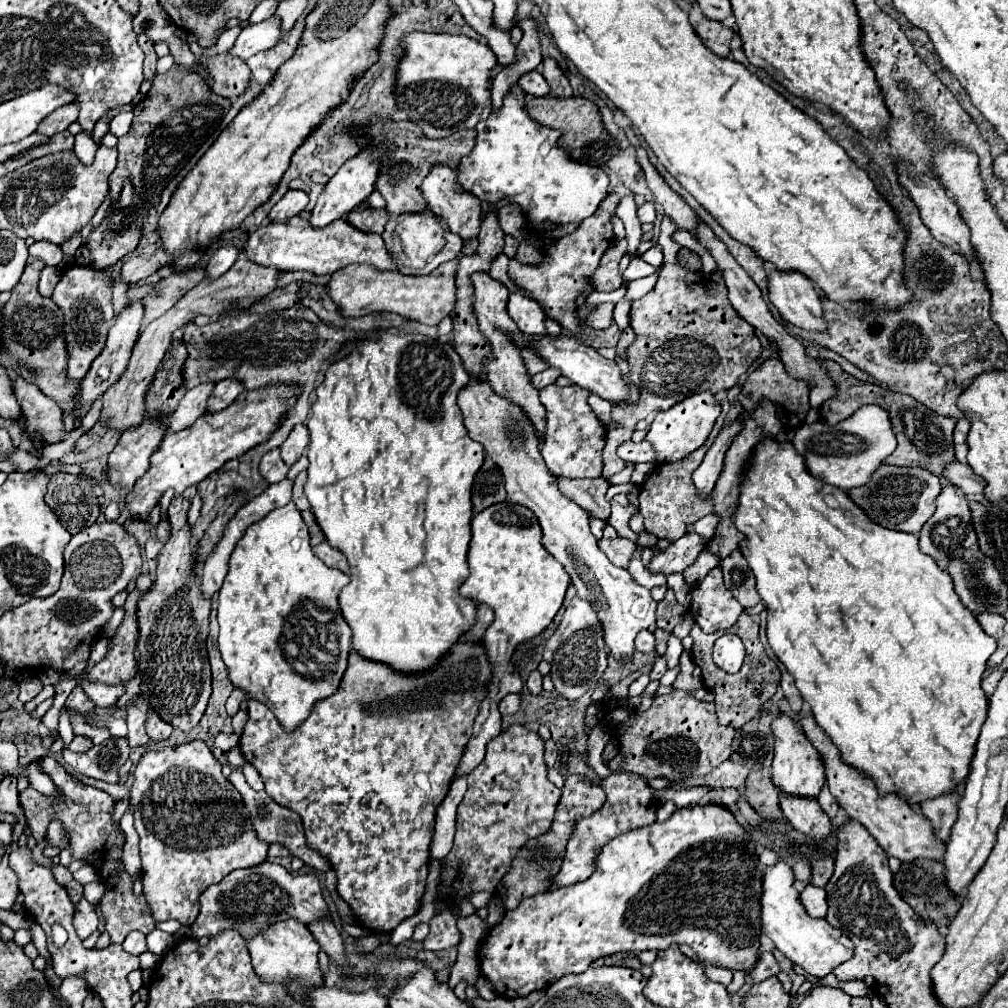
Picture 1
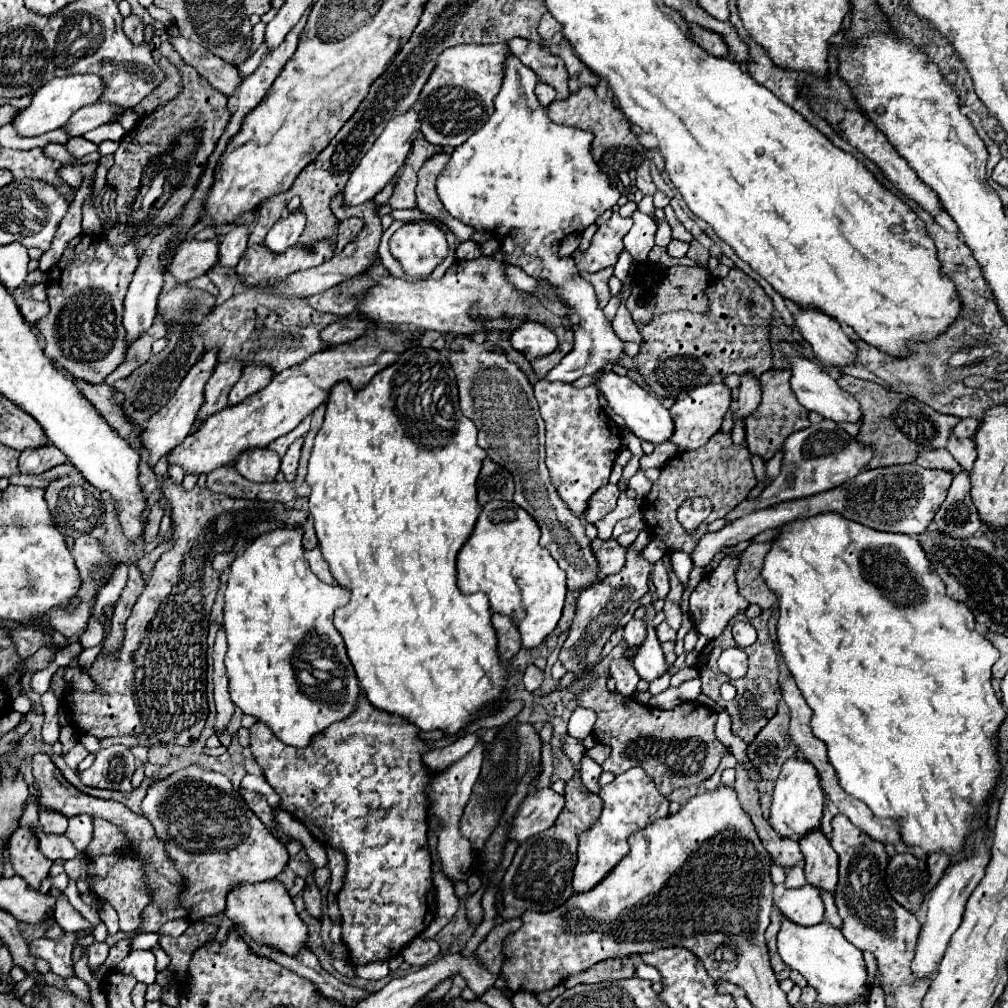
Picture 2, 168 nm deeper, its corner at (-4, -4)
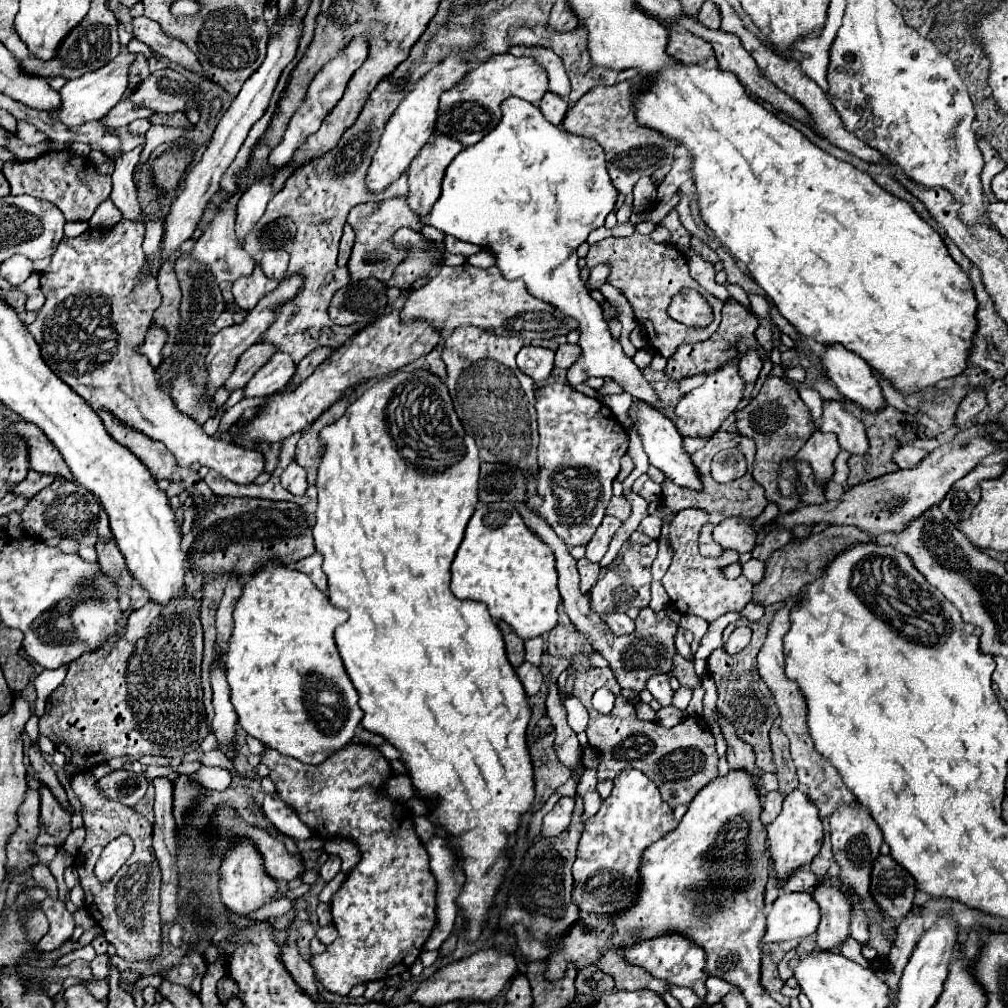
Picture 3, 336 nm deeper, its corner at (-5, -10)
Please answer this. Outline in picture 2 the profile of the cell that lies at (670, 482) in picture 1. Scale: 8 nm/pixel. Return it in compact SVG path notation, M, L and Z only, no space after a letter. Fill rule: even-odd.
M716 432L712 436L712 440L706 442L702 448L698 448L694 452L682 452L662 468L660 478L652 484L650 494L644 498L642 512L648 522L648 530L656 536L662 536L668 550L672 550L672 552L684 550L684 552L692 554L698 540L708 532L708 524L716 518L726 516L726 512L730 512L730 508L734 508L734 504L740 504L742 500L746 500L754 486L756 486L756 478L752 474L750 452L748 452L746 444L734 444L730 434ZM696 496L710 498L714 504L714 510L708 516L708 520L704 520L704 524L700 524L698 532L694 536L690 536L676 522L676 510L686 498L696 498Z

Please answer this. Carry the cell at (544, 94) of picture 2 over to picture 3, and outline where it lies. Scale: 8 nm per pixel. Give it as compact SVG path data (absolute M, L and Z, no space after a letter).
M547 92L547 94L539 100L539 110L543 112L543 116L545 116L551 124L557 124L557 126L561 124L567 108L569 108L567 100L559 98L559 96L553 94L553 92Z

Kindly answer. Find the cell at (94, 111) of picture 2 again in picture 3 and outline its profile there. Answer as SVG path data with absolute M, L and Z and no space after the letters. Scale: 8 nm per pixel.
M123 98L99 122L101 122L101 126L105 126L109 130L117 130L117 128L123 128L123 126L127 126L129 122L133 122L137 118L149 118L151 114L153 114L151 110L147 110L143 106L135 106L133 102Z

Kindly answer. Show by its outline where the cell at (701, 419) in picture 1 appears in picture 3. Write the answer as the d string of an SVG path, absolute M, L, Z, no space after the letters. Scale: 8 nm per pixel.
M729 362L727 366L719 366L719 370L711 372L699 388L685 394L679 400L679 404L675 406L675 416L677 416L675 426L677 426L679 434L683 438L709 438L709 436L713 436L719 430L719 426L723 424L723 420L735 412L737 404L743 398L743 388L745 388L745 382L741 380L735 364Z

